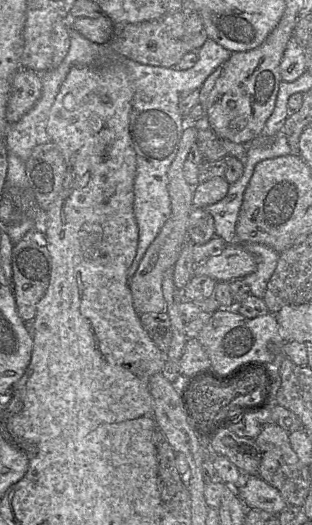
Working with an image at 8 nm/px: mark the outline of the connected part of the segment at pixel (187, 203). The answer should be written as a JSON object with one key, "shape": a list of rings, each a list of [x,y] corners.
{"shape":[[[187,124],[181,137],[177,155],[168,172],[168,191],[171,199],[171,215],[161,231],[146,250],[137,271],[130,279],[130,289],[133,305],[139,315],[146,313],[166,312],[166,301],[163,296],[162,282],[165,272],[177,262],[187,241],[187,226],[193,207],[194,187],[189,185],[184,177],[183,167],[192,147],[196,145],[198,127]]]}

